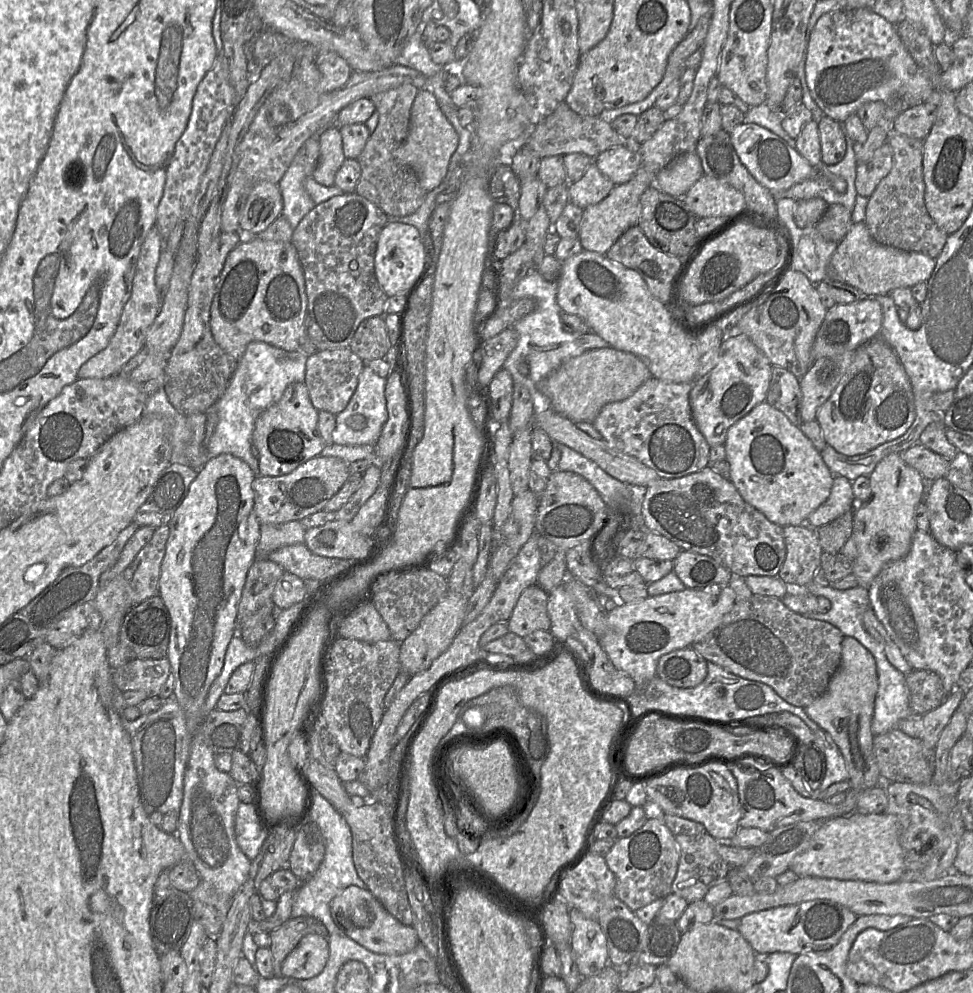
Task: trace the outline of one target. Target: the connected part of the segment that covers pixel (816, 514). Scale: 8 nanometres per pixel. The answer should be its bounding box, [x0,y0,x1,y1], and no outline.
[806,476,857,529]

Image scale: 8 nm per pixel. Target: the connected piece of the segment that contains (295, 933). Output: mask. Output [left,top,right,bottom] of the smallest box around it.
[269,916,329,977]

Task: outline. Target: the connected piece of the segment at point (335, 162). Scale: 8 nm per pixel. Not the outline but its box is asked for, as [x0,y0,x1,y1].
[312,125,345,186]

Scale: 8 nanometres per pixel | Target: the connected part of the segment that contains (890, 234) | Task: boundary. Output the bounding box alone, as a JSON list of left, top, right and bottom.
[864,132,948,259]

